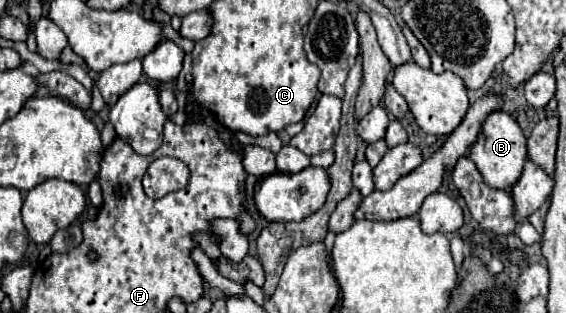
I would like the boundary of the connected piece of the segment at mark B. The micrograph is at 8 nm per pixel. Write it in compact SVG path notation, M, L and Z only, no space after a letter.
M501 109L491 111L481 125L477 141L469 147L467 157L483 173L483 179L487 181L487 185L491 185L495 189L509 189L511 185L515 185L515 181L519 181L523 165L527 161L527 139L523 135L517 119L513 119L509 113L505 113Z

